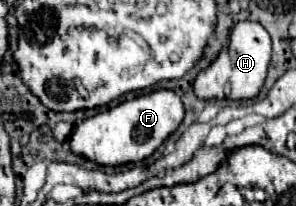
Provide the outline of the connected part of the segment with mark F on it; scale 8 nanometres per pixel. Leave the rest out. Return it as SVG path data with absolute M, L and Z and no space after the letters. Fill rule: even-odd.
M156 90L134 100L120 102L112 108L98 112L96 116L84 118L74 126L70 136L70 148L76 154L94 160L104 166L118 166L126 162L140 162L148 158L182 122L184 104L172 90Z

